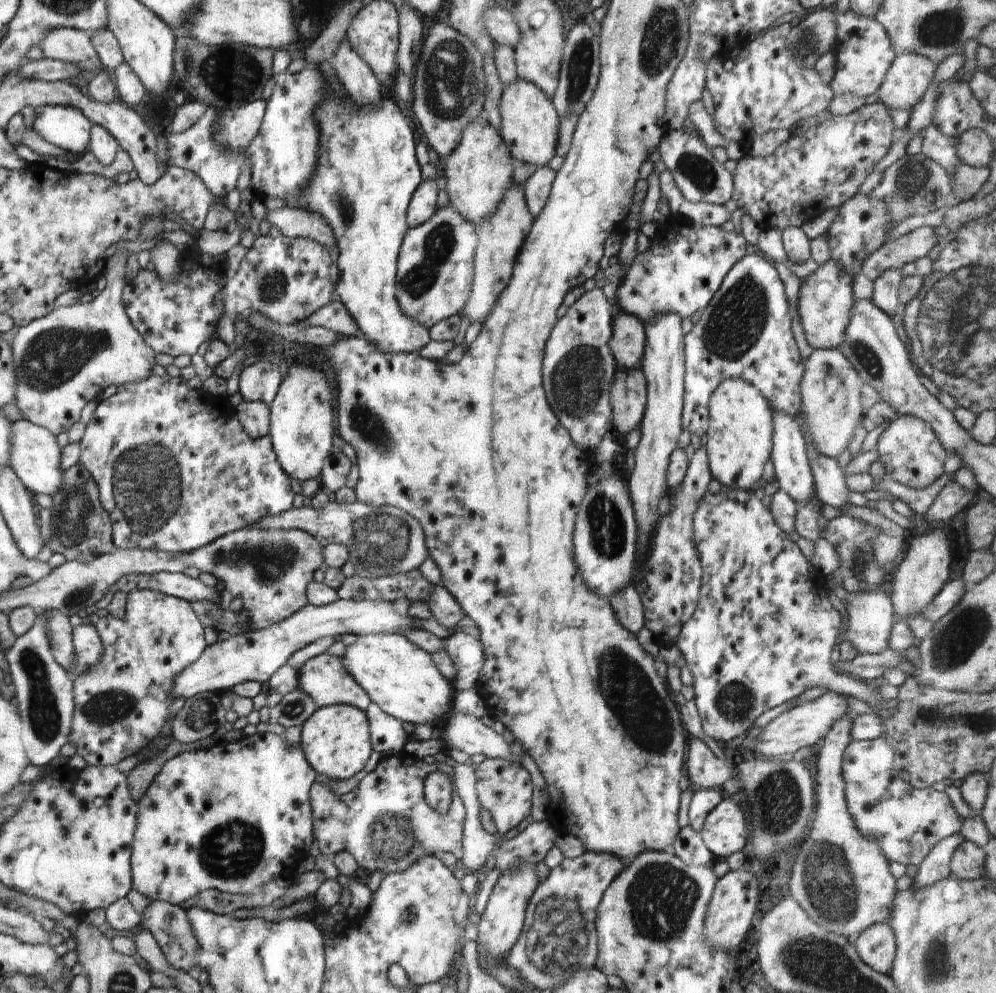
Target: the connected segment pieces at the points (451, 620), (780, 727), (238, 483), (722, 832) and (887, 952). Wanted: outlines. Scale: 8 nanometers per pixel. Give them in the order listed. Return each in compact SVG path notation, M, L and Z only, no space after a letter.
M435 585L434 590L428 596L427 604L434 620L445 627L450 634L455 633L458 622L465 614L444 585Z
M827 691L815 700L782 712L770 721L760 732L753 752L762 754L768 759L776 759L778 756L783 757L786 754L794 754L800 748L814 746L819 739L825 738L836 720L840 720L842 716L846 716L846 713L850 711L845 696Z
M166 374L164 376L150 376L149 379L133 382L117 387L117 392L109 398L102 399L94 416L86 426L85 433L80 440L80 460L82 464L96 481L99 490L100 502L102 508L109 511L113 521L113 541L117 549L150 549L162 552L194 552L203 546L209 545L213 540L228 534L228 532L248 528L258 524L266 516L278 516L282 512L290 510L294 504L296 493L290 487L291 478L282 470L278 462L274 448L272 448L272 439L270 435L254 440L250 438L238 420L235 409L231 406L229 399L215 397L199 389L188 388L186 381L182 376L173 377Z
M722 799L708 814L701 830L706 848L717 861L726 860L735 852L749 849L750 837L744 814L736 799Z
M887 922L873 924L859 934L855 949L866 966L888 975L896 952L894 932Z

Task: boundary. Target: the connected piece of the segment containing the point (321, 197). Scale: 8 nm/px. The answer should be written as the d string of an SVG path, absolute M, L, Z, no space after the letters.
M320 62L318 68L329 84L326 98L318 108L314 108L314 122L318 125L318 164L302 194L288 198L285 203L290 208L320 214L328 221L339 252L337 265L340 274L335 284L335 297L346 306L366 340L380 352L416 353L431 341L429 329L402 312L395 291L398 254L409 229L407 210L414 191L422 182L414 134L392 100L382 98L376 106L358 106L345 92L332 63Z

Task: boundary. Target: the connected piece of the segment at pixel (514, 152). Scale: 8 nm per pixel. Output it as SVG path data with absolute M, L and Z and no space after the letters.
M516 78L505 86L500 98L500 129L501 137L510 149L511 156L526 164L547 166L556 155L560 117L554 103L538 86Z

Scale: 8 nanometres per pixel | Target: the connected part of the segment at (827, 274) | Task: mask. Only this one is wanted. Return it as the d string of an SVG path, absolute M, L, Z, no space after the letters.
M828 260L818 266L802 282L798 294L798 314L804 336L813 349L837 348L844 340L844 332L850 322L850 312L854 308L852 290L853 275L848 274L838 262Z

